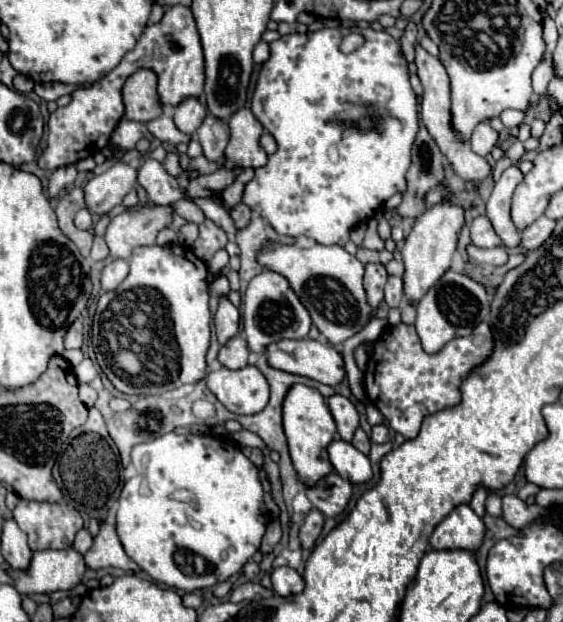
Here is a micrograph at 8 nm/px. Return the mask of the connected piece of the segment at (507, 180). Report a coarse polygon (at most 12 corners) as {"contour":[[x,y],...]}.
{"contour":[[509,166],[485,204],[497,236],[507,248],[521,244],[509,210],[515,186],[523,180]]}

